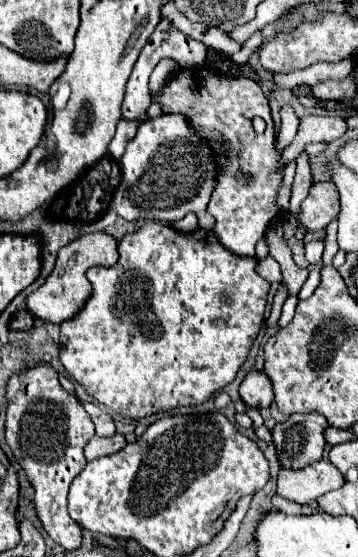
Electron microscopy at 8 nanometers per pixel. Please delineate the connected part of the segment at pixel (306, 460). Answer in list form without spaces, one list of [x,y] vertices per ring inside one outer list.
[[[296,413],[296,415],[290,415],[288,421],[278,423],[272,429],[272,437],[274,437],[276,449],[278,449],[280,465],[284,469],[304,469],[312,461],[320,461],[322,453],[324,453],[324,445],[326,445],[322,431],[326,427],[328,427],[328,421],[318,413]]]

